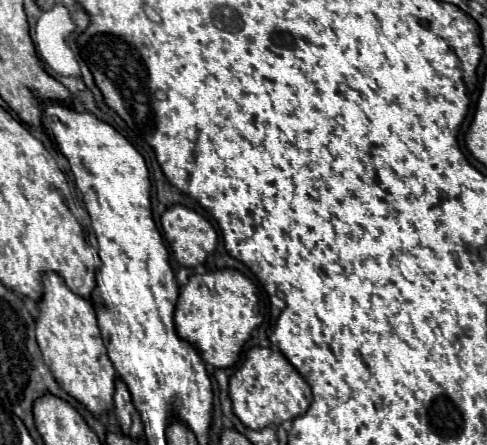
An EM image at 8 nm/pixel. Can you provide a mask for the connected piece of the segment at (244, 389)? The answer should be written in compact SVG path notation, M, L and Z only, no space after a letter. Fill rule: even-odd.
M254 346L248 350L240 368L230 376L230 400L234 414L248 428L264 428L294 420L304 414L312 402L312 390L286 356L272 348Z

